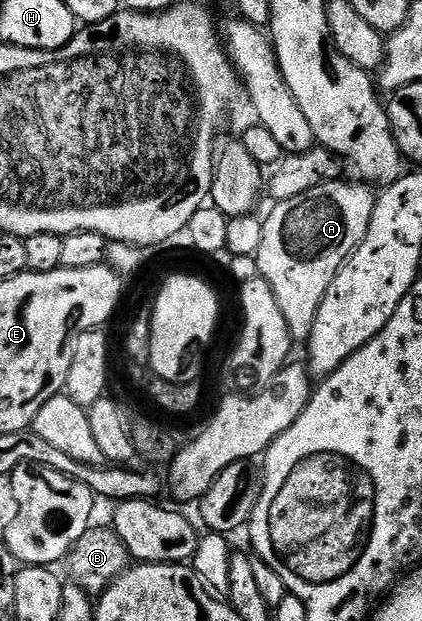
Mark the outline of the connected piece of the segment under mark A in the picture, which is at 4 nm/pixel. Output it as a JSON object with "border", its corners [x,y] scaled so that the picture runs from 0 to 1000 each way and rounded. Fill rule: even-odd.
{"border":[[[815,287],[770,290],[720,312],[661,324],[647,333],[654,337],[623,349],[621,396],[611,396],[604,409],[607,435],[640,467],[649,467],[659,499],[668,499],[668,512],[678,512],[694,549],[727,549],[744,512],[763,493],[763,480],[773,480],[773,467],[782,467],[782,454],[791,454],[818,419],[867,383],[891,319],[893,311],[870,296],[827,293]]]}

